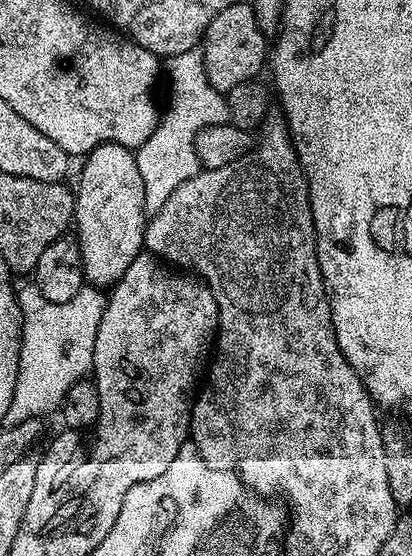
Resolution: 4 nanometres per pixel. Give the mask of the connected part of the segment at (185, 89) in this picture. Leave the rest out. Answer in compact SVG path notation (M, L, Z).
M197 49L178 53L167 60L168 79L172 82L172 92L168 95L168 108L163 108L162 118L156 124L154 133L146 137L146 141L141 147L135 148L136 160L138 161L138 173L142 173L142 185L144 186L144 209L145 212L155 213L166 205L170 193L182 185L190 177L199 175L202 168L200 158L196 152L196 135L203 127L215 127L229 122L228 100L225 92L214 89L206 77L206 65L204 64L204 52Z

